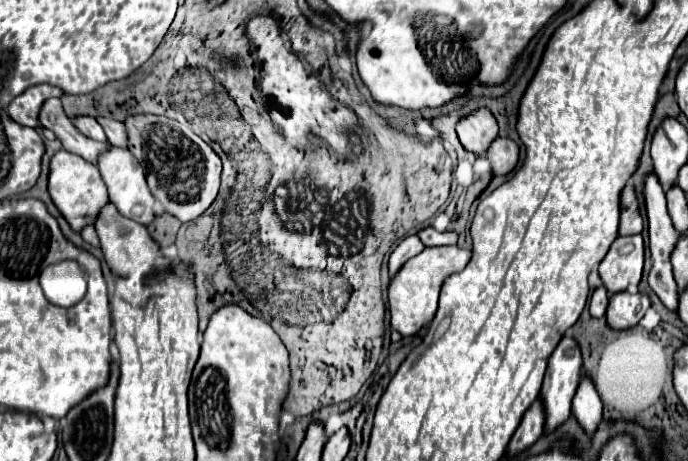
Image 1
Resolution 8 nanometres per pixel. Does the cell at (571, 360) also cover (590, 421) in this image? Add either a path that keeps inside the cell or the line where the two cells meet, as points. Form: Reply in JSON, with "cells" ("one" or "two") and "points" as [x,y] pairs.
{"cells":"two","points":[[572,414],[572,401],[575,397],[577,388],[579,387],[581,378],[583,376]]}

